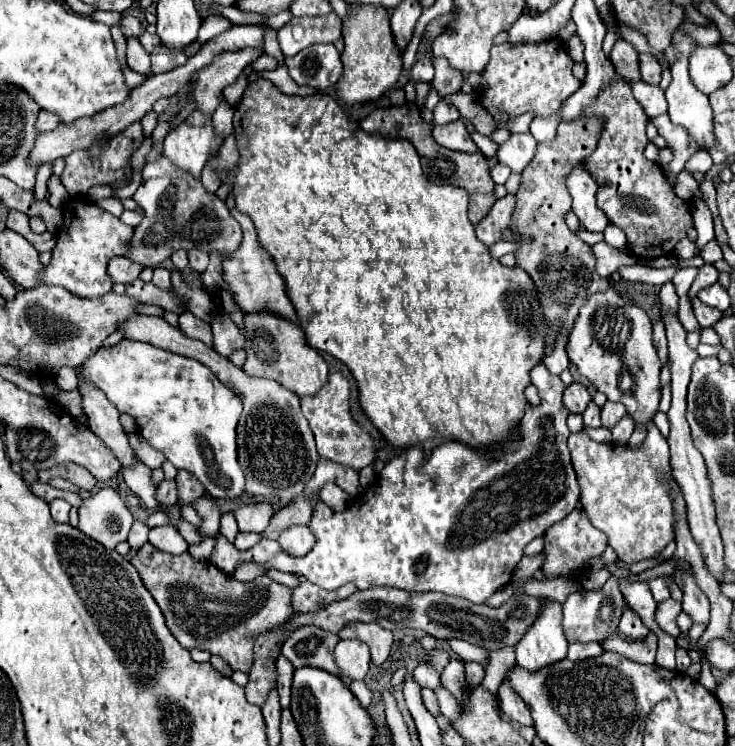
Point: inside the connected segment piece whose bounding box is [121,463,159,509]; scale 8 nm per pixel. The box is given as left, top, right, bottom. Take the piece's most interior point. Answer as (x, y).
(138, 478)

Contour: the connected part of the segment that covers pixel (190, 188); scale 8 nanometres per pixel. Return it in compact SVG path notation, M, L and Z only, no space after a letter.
M159 157L153 163L145 163L143 167L143 183L141 187L135 191L133 199L139 203L139 207L145 211L145 219L141 221L141 225L135 227L135 235L131 239L131 247L127 257L143 263L145 267L157 267L159 263L163 263L165 259L171 257L171 253L175 249L199 249L203 243L203 251L211 253L211 251L235 251L241 245L241 227L235 221L235 217L229 213L225 201L221 201L215 193L207 193L205 187L201 185L201 179L189 175L187 171L175 167L167 157Z

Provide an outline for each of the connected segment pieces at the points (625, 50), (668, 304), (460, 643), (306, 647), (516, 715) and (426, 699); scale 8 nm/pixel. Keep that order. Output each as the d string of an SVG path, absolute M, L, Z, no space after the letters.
M619 39L613 47L613 51L609 53L609 59L615 67L615 71L619 75L623 75L623 79L627 81L641 81L639 75L639 53L635 51L635 47L623 39Z
M665 283L663 287L661 287L661 303L663 303L663 311L665 313L669 313L669 315L673 315L673 317L677 317L677 309L679 309L679 297L677 297L677 293L675 293L675 287L673 287L673 283Z
M447 639L449 647L453 649L453 653L457 653L463 661L485 661L489 657L489 653L483 649L483 647L475 647L463 639Z
M305 625L305 627L299 627L283 643L281 653L295 667L317 667L341 677L341 671L333 657L333 649L337 641L339 637L335 633L329 633L317 625Z
M503 681L499 685L499 691L497 691L497 699L499 699L499 707L501 711L511 719L511 721L517 721L521 725L529 725L533 727L531 723L531 715L525 707L525 703L519 699L519 695L511 689L511 685L507 681Z
M421 689L421 699L423 699L423 705L427 707L429 713L433 713L433 715L439 713L439 705L437 705L435 693L431 689Z

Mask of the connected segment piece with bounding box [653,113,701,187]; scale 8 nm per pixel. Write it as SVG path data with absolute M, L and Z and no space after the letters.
M667 113L655 117L653 119L653 125L657 127L659 135L667 141L667 147L673 151L673 161L667 165L666 177L669 179L672 187L674 187L675 179L679 171L683 171L683 167L689 161L689 157L695 151L699 151L701 147L691 141L687 129L683 129L681 125L671 123L671 119L669 119Z

